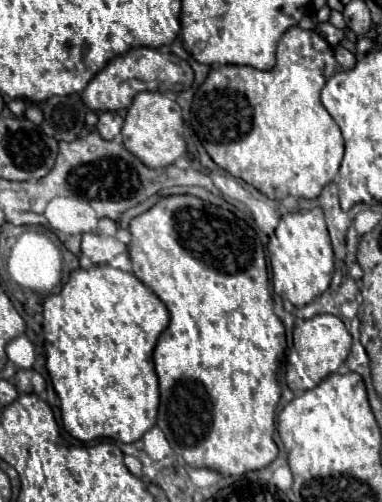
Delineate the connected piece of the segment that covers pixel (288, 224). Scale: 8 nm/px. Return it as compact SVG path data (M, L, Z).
M319 207L305 213L285 213L269 239L267 250L273 291L281 299L289 299L295 307L303 307L329 287L333 277L333 249L323 211Z

